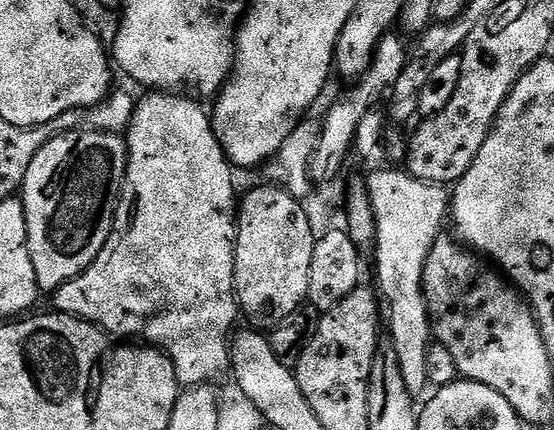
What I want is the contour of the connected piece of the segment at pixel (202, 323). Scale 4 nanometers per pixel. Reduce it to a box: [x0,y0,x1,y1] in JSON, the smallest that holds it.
[52,92,239,388]

